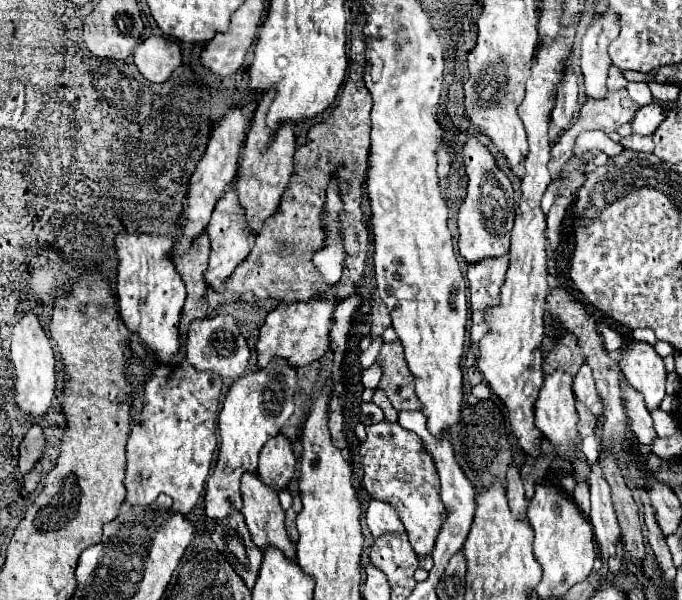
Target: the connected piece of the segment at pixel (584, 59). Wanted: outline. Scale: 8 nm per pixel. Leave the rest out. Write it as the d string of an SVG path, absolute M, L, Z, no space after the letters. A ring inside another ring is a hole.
M609 8L605 10L605 14L601 16L595 16L583 36L583 42L581 42L581 72L585 76L585 96L587 98L603 98L607 88L605 88L605 82L607 82L607 68L611 64L611 58L609 58L609 52L607 52L607 46L613 38L617 38L619 34L619 18L617 14L613 14Z

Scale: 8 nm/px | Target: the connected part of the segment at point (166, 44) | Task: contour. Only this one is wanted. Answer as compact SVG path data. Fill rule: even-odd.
M163 36L145 38L137 46L133 58L139 72L149 82L165 82L171 76L171 72L183 62L179 44Z

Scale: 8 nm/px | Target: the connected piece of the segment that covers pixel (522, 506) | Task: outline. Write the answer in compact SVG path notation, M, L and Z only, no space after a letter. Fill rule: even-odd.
M511 462L509 470L507 470L507 498L509 498L509 506L511 506L513 514L517 518L523 518L529 502L525 500L523 482L521 482L521 476L519 476L519 466L515 462Z

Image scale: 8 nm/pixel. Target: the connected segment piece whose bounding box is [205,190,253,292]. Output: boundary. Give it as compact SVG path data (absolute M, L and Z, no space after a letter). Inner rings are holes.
M227 190L225 196L217 202L211 222L207 226L209 238L211 238L211 256L209 256L209 268L205 272L205 280L217 290L223 290L223 282L233 274L233 270L247 258L251 252L251 234L245 230L245 214L241 214L241 202L237 202L237 190Z

